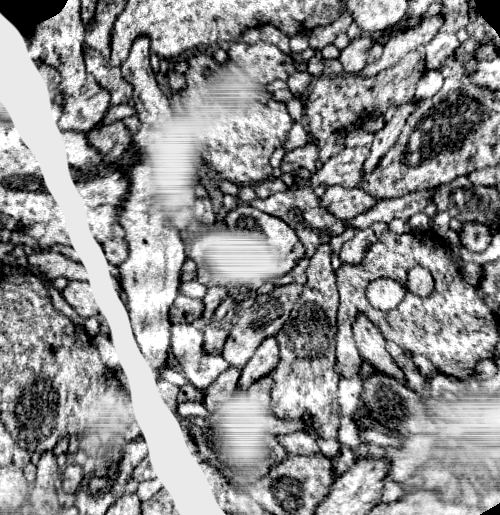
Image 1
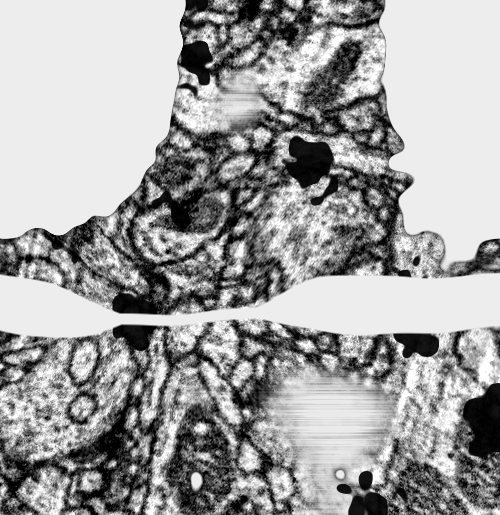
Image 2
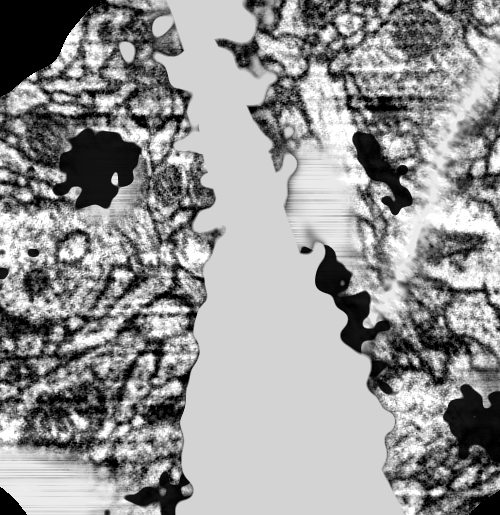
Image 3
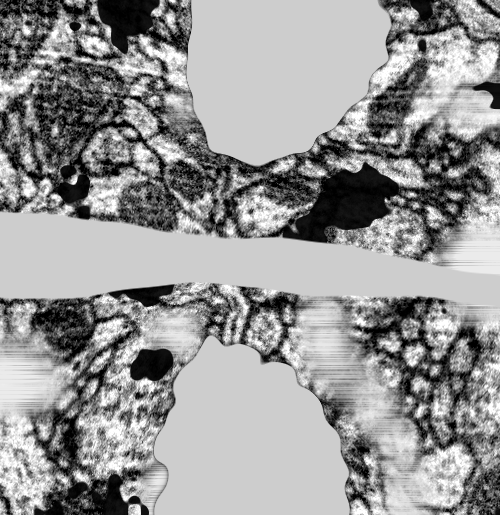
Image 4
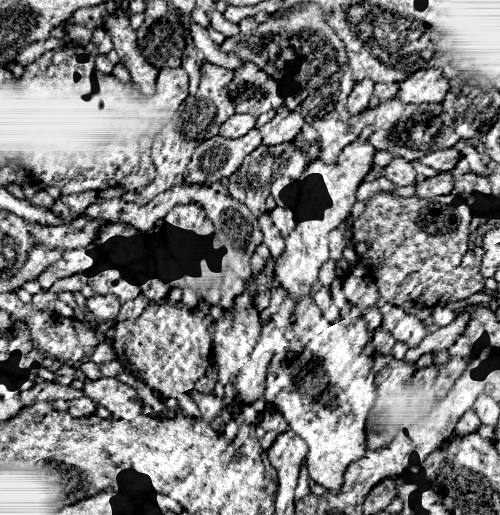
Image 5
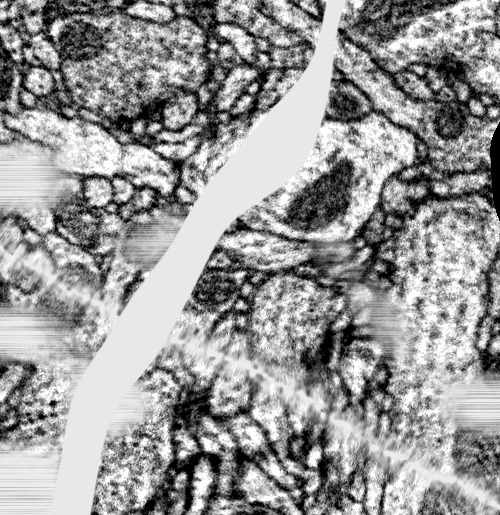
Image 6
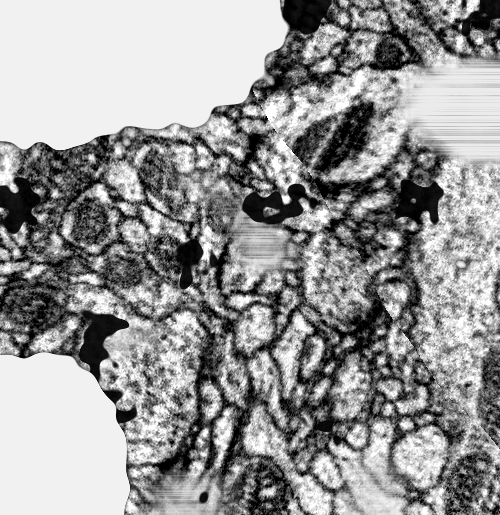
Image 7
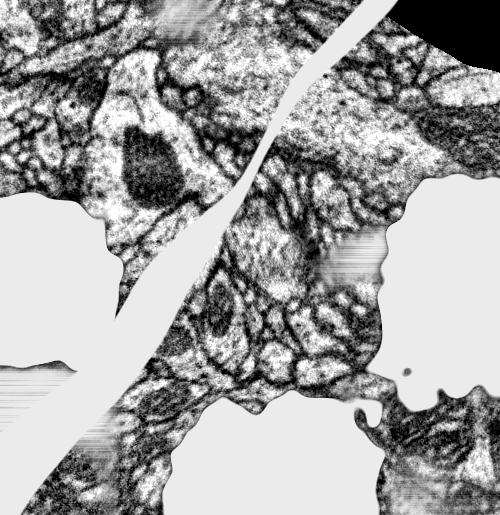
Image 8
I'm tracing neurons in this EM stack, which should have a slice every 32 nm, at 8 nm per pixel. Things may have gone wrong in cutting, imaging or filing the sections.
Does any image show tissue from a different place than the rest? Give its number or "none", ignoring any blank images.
none

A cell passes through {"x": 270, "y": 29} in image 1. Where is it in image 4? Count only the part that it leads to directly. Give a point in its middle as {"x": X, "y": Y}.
{"x": 464, "y": 357}

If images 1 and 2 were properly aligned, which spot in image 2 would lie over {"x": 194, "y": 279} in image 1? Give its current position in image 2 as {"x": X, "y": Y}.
{"x": 171, "y": 143}

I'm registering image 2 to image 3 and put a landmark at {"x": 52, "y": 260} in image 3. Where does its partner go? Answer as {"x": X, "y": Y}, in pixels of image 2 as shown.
{"x": 78, "y": 385}

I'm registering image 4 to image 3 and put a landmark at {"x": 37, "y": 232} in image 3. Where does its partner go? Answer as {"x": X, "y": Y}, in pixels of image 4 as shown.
{"x": 125, "y": 392}

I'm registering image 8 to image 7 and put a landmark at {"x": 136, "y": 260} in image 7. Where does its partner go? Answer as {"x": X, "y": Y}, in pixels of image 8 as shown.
{"x": 142, "y": 431}

